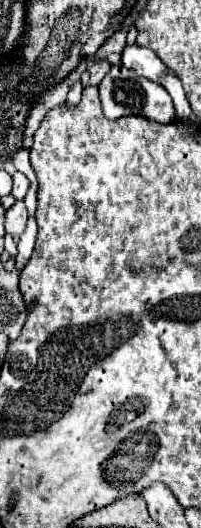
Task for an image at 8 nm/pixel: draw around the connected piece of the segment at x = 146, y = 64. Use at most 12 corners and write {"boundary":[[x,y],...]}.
{"boundary":[[129,44],[121,64],[159,82],[167,66],[151,48]]}

